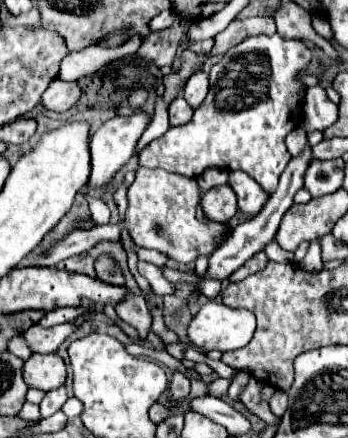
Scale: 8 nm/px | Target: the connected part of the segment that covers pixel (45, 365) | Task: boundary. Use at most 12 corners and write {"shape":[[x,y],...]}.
{"shape":[[33,353],[23,367],[29,387],[51,391],[65,383],[57,353]]}

